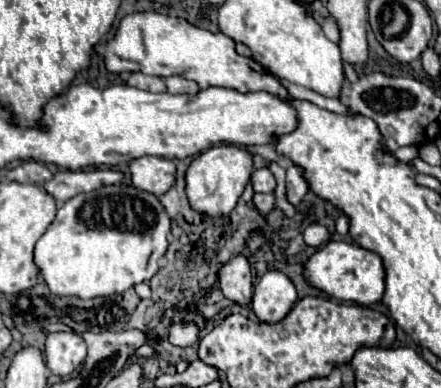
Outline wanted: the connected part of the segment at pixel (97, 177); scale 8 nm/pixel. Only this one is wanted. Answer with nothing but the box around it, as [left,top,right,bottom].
[44,168,124,205]

